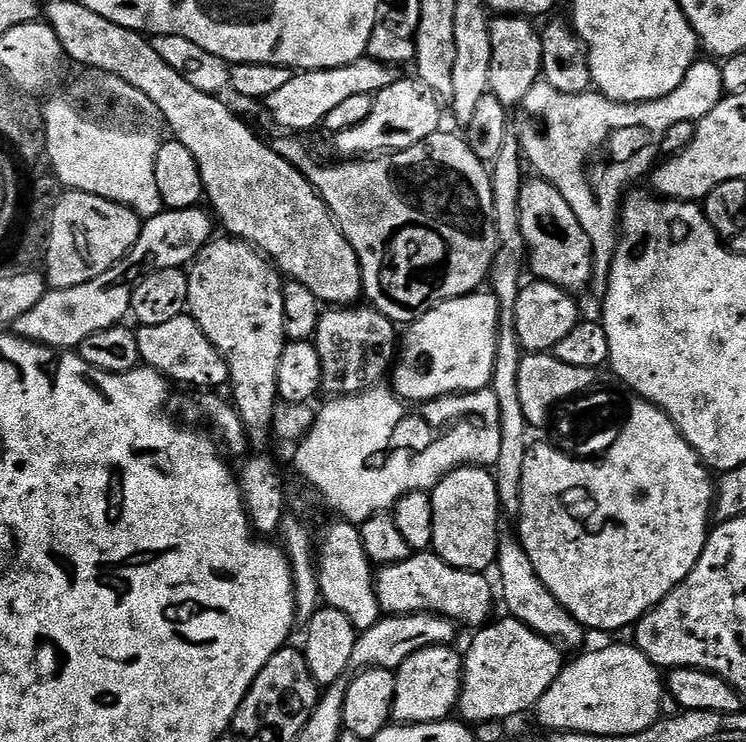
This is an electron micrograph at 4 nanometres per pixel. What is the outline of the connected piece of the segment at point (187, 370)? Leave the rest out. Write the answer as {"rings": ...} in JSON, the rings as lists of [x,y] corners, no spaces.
{"rings":[[[192,316],[170,318],[170,322],[162,322],[162,326],[140,326],[135,334],[141,361],[155,372],[161,372],[173,385],[189,384],[199,390],[220,390],[223,384],[225,387],[229,383],[226,358],[222,358],[214,342],[202,334]]]}

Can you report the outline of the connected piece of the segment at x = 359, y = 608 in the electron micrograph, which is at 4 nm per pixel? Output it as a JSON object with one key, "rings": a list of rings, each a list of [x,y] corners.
{"rings":[[[337,519],[318,540],[318,567],[320,570],[320,594],[323,603],[334,610],[342,610],[346,618],[356,628],[357,633],[370,630],[382,618],[374,565],[366,554],[366,546],[362,546],[360,529],[355,524]]]}

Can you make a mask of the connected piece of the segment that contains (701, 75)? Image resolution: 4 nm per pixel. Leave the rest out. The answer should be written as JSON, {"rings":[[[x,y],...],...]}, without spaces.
{"rings":[[[712,58],[697,59],[696,63],[690,66],[678,90],[641,104],[619,104],[607,100],[595,90],[582,94],[562,94],[554,90],[554,86],[543,82],[536,83],[526,94],[525,100],[518,107],[520,114],[518,133],[523,159],[529,165],[532,163],[532,168],[536,171],[533,173],[539,179],[550,181],[558,190],[558,194],[562,194],[562,198],[570,202],[570,210],[574,210],[582,230],[586,230],[586,238],[590,238],[592,247],[591,291],[600,294],[608,286],[608,275],[616,257],[616,245],[622,236],[620,214],[622,201],[629,187],[627,184],[631,180],[638,179],[643,172],[648,174],[653,171],[661,155],[662,142],[672,127],[678,126],[678,122],[696,124],[703,116],[710,114],[710,110],[714,110],[714,106],[718,106],[718,102],[724,99],[725,95],[720,64]]]}

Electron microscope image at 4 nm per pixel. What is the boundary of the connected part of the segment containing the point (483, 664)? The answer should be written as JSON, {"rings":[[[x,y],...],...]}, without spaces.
{"rings":[[[511,618],[493,619],[475,633],[468,653],[463,653],[464,685],[460,687],[458,712],[469,725],[479,726],[493,722],[508,722],[511,716],[520,716],[523,712],[531,713],[536,703],[550,690],[566,663],[565,653],[545,636],[539,636],[530,626]]]}

